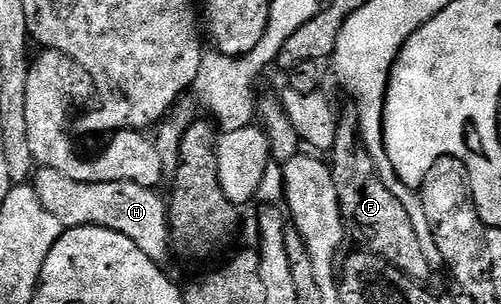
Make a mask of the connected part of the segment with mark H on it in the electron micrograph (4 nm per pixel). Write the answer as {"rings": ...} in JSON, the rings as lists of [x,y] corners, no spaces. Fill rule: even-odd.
{"rings":[[[39,167],[34,174],[34,185],[42,208],[55,216],[65,228],[74,226],[97,226],[122,232],[130,236],[150,260],[167,263],[170,255],[170,231],[168,229],[168,208],[163,197],[156,195],[151,186],[139,186],[133,182],[92,183],[72,178],[71,173],[54,172],[54,168]]]}

